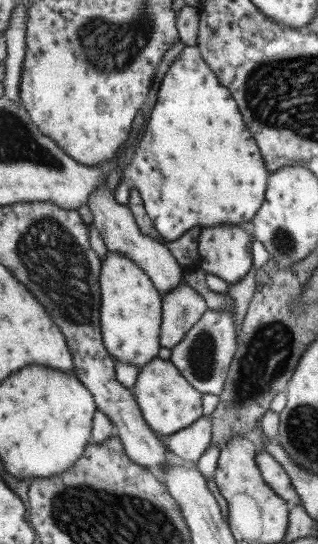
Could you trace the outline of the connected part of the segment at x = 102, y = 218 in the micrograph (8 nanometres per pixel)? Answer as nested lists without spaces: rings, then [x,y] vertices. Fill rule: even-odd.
[[[103,183],[95,193],[92,193],[88,207],[94,215],[92,225],[98,230],[108,251],[126,253],[128,258],[134,260],[140,268],[146,271],[162,295],[172,292],[181,284],[184,271],[176,257],[166,245],[143,233],[133,211],[117,198],[115,192],[110,192],[108,185]]]

